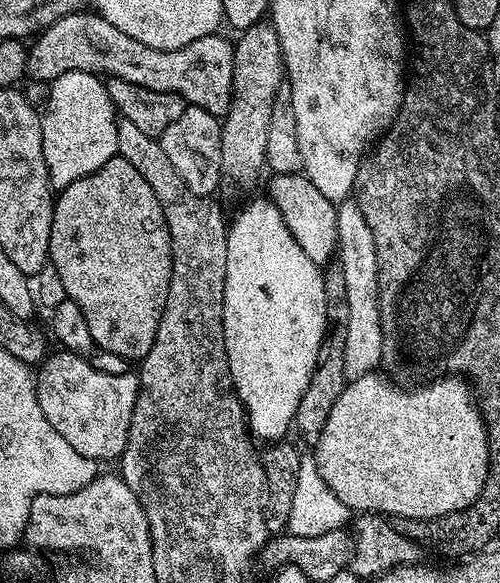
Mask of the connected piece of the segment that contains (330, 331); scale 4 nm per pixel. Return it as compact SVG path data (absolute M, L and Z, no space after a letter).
M329 265L324 268L325 276L325 304L327 313L325 321L327 330L325 340L321 342L319 357L315 369L311 373L311 381L307 389L303 389L303 397L299 397L299 409L295 409L295 431L301 434L302 444L316 445L319 433L323 433L323 425L327 425L327 417L339 401L339 393L343 393L346 385L345 370L343 369L343 345L347 341L347 284L343 281L340 266Z

